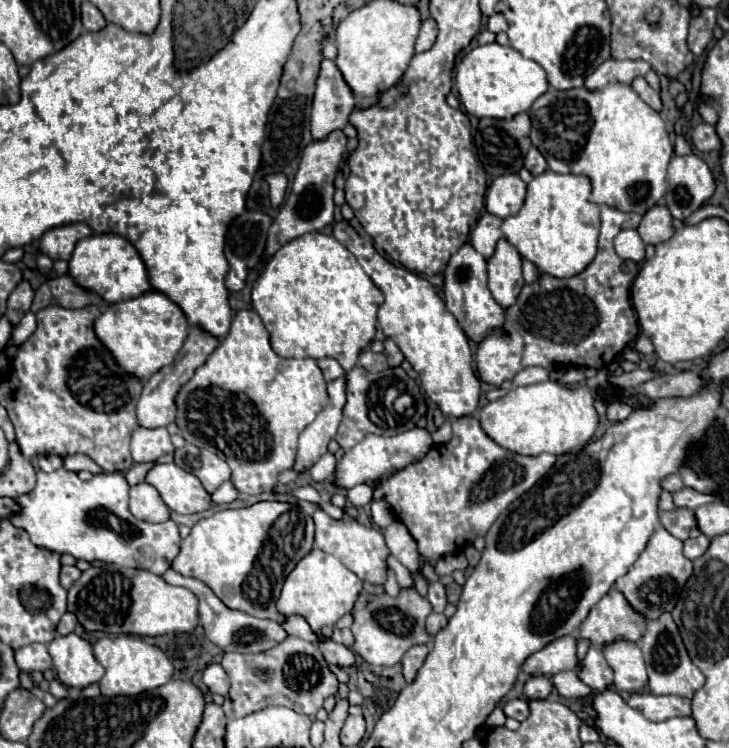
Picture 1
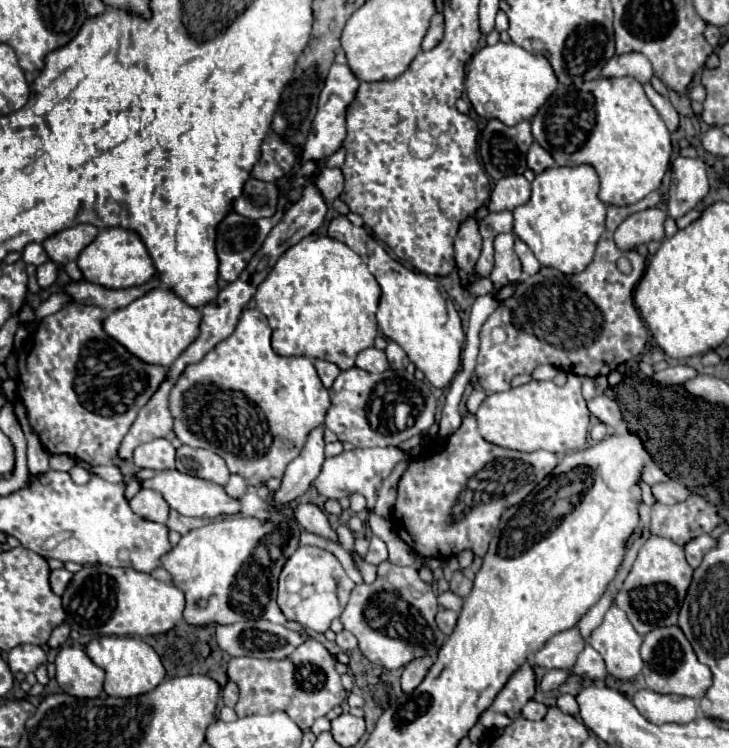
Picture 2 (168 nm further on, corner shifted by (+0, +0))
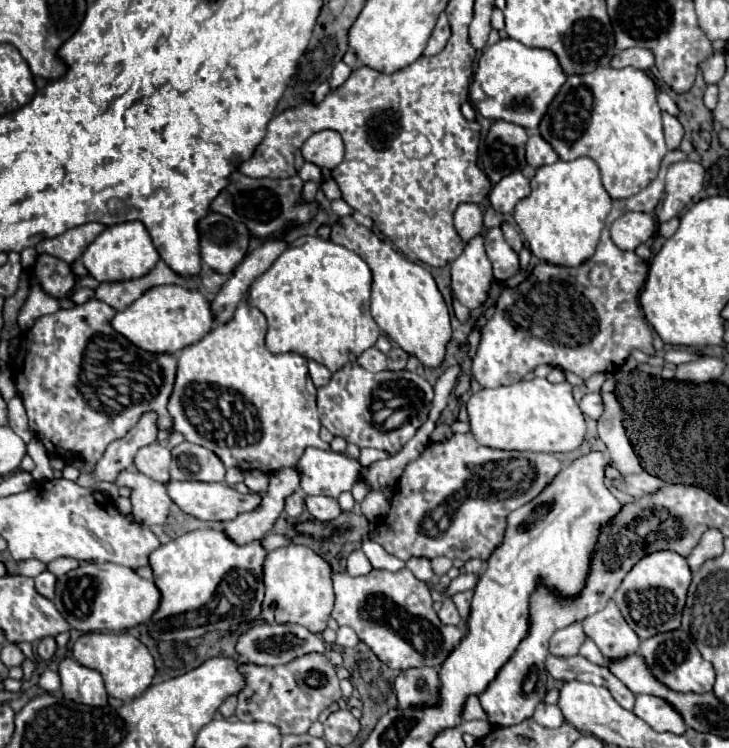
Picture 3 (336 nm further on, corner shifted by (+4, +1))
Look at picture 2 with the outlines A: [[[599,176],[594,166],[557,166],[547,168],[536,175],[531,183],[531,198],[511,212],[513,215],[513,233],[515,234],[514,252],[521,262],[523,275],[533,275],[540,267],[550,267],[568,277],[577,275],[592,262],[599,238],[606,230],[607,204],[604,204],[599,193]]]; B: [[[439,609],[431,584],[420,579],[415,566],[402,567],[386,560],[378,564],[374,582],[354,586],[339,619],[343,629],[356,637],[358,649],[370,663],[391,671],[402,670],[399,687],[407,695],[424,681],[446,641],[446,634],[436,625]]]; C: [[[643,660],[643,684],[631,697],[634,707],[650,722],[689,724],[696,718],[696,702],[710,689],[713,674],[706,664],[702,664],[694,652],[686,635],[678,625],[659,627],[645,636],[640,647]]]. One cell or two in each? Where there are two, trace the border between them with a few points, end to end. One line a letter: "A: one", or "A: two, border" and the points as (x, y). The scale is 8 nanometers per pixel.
A: two, border (516, 238), (519, 237), (524, 242), (541, 266)
B: two, border (434, 661), (429, 655), (415, 657), (402, 670)
C: two, border (644, 687), (659, 693), (672, 693), (677, 696), (690, 697), (693, 700)

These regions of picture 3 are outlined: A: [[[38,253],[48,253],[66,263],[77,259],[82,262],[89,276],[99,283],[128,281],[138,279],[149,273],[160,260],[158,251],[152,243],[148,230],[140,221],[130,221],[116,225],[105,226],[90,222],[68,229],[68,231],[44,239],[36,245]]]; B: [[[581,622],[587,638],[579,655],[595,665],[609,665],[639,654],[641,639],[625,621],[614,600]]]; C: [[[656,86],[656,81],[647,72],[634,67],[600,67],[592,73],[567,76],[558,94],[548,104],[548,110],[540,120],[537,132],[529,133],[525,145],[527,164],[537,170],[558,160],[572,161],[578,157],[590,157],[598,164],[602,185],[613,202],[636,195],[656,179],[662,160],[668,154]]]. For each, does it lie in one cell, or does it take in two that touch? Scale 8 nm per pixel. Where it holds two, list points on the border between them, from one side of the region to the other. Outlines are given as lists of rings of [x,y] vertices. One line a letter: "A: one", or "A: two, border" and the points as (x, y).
A: two, border (106, 226), (91, 241), (80, 258)
B: two, border (587, 638), (595, 644), (605, 663)
C: two, border (538, 131), (553, 148), (559, 159)

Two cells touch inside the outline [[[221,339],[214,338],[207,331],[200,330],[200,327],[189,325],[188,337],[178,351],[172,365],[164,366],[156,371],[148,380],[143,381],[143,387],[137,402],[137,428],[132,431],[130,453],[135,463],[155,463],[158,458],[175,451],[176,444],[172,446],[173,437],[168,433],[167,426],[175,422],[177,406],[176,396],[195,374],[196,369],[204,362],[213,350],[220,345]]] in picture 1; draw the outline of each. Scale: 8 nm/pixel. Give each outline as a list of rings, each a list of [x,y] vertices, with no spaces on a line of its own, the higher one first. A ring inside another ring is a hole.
[[[189,325],[188,337],[186,337],[182,349],[178,351],[173,364],[164,366],[148,380],[143,381],[143,387],[137,402],[137,425],[156,429],[167,427],[170,423],[175,422],[177,415],[175,399],[180,388],[192,378],[196,369],[206,362],[208,356],[220,345],[220,341],[221,339],[207,334],[207,331],[200,330],[200,327]]]
[[[137,425],[131,435],[132,459],[135,463],[155,463],[158,458],[175,451],[176,444],[172,446],[170,440],[174,441],[167,427],[149,429]]]

